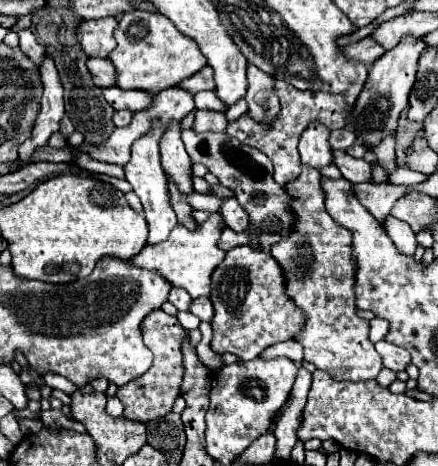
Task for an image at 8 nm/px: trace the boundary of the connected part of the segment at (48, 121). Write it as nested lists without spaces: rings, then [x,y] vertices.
[[[46,58],[42,62],[40,68],[40,76],[42,76],[42,84],[44,84],[44,94],[42,94],[42,110],[36,118],[32,136],[20,146],[18,150],[18,160],[22,162],[22,166],[30,164],[30,158],[34,156],[34,150],[42,148],[48,144],[48,138],[58,132],[58,124],[64,116],[64,100],[62,100],[62,84],[60,84],[60,76],[58,70],[52,62],[52,58]]]

